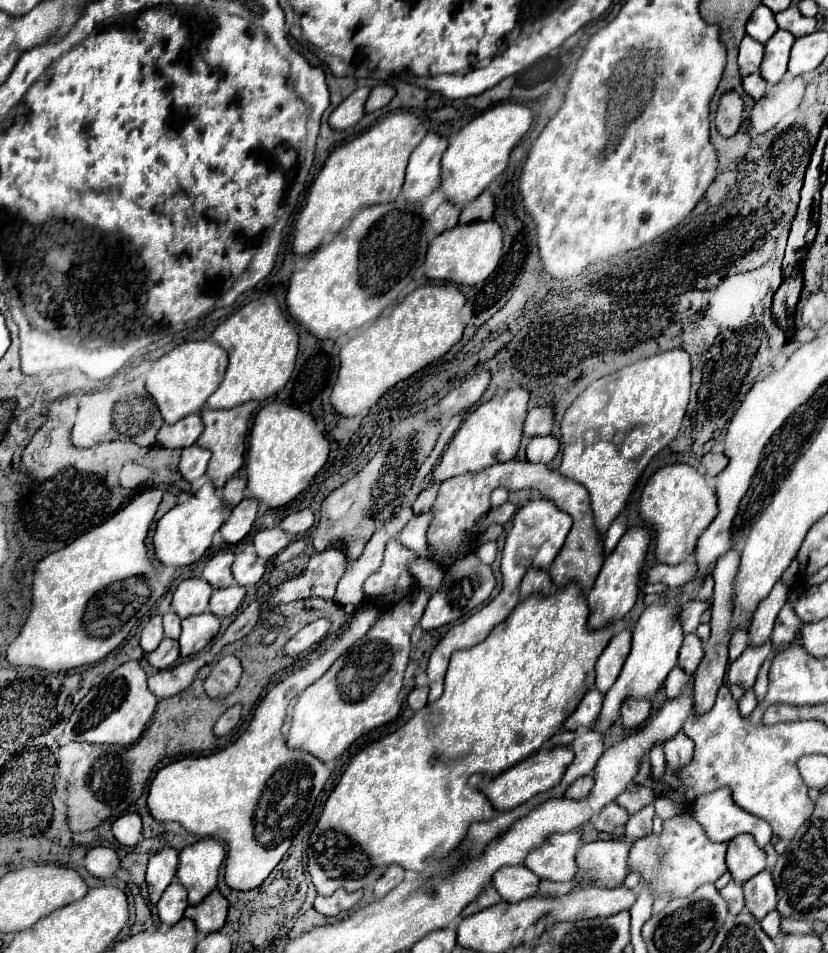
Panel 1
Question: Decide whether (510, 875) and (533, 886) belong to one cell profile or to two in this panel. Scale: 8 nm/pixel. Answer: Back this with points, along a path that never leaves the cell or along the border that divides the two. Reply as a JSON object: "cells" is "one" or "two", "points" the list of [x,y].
{"cells":"one","points":[[524,890]]}

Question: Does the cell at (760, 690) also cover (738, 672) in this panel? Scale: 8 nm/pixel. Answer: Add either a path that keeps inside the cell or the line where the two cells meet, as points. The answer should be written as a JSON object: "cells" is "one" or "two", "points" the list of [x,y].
{"cells":"two","points":[[753,687],[755,685],[759,670],[763,665],[763,662],[766,659],[770,658]]}

